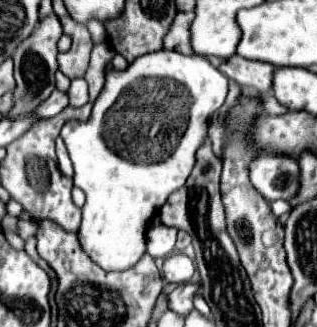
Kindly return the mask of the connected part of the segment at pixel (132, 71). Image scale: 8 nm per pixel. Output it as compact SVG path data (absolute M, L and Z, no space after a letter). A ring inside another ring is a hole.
M155 51L155 53L149 53L149 55L141 55L137 61L133 61L125 71L109 71L107 73L107 79L105 79L105 87L103 91L99 93L99 97L95 99L93 103L93 111L91 111L91 117L81 123L81 121L69 121L65 123L63 131L61 131L61 137L67 145L67 151L69 151L69 157L73 161L73 169L75 169L75 175L73 175L73 181L77 187L81 187L87 195L87 201L83 205L83 221L81 221L81 227L79 227L79 235L81 235L81 245L85 247L85 251L89 253L89 257L105 267L105 271L123 271L123 269L129 269L133 267L133 263L137 263L141 259L141 255L145 253L145 231L147 231L147 223L149 219L153 219L153 215L157 213L157 207L161 207L161 203L165 203L165 199L179 187L185 185L187 177L189 177L189 171L193 169L193 159L195 159L195 151L197 147L201 147L201 143L205 141L205 135L207 135L207 121L209 121L209 115L215 113L223 101L227 97L227 77L215 69L207 59L203 59L201 55L181 55L177 51ZM131 159L159 159L159 163L133 163Z

